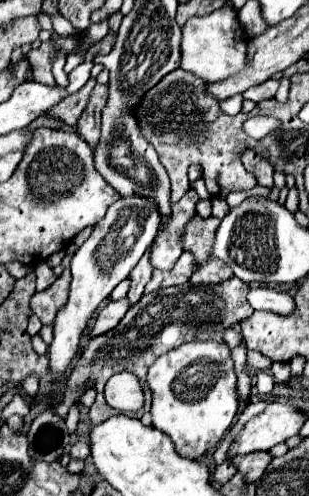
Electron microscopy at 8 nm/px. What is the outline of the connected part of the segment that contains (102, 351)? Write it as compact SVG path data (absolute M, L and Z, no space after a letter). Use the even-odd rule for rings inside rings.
M233 277L217 285L193 285L187 281L183 285L175 285L143 295L141 301L127 311L127 315L119 321L119 325L111 329L111 333L99 335L85 345L79 361L73 365L71 375L63 379L59 389L55 389L55 399L53 399L53 391L45 391L45 393L37 393L35 397L29 397L31 405L45 403L51 407L53 413L65 417L69 405L81 397L83 383L87 379L95 379L97 395L89 411L91 422L100 423L107 417L117 415L119 411L109 407L103 397L105 383L109 381L111 375L121 371L131 371L133 375L137 375L139 383L143 385L147 369L159 355L191 339L223 339L223 331L227 327L233 327L235 323L251 317L253 307L247 303L247 291L249 285ZM41 397L47 397L47 401L43 401Z

